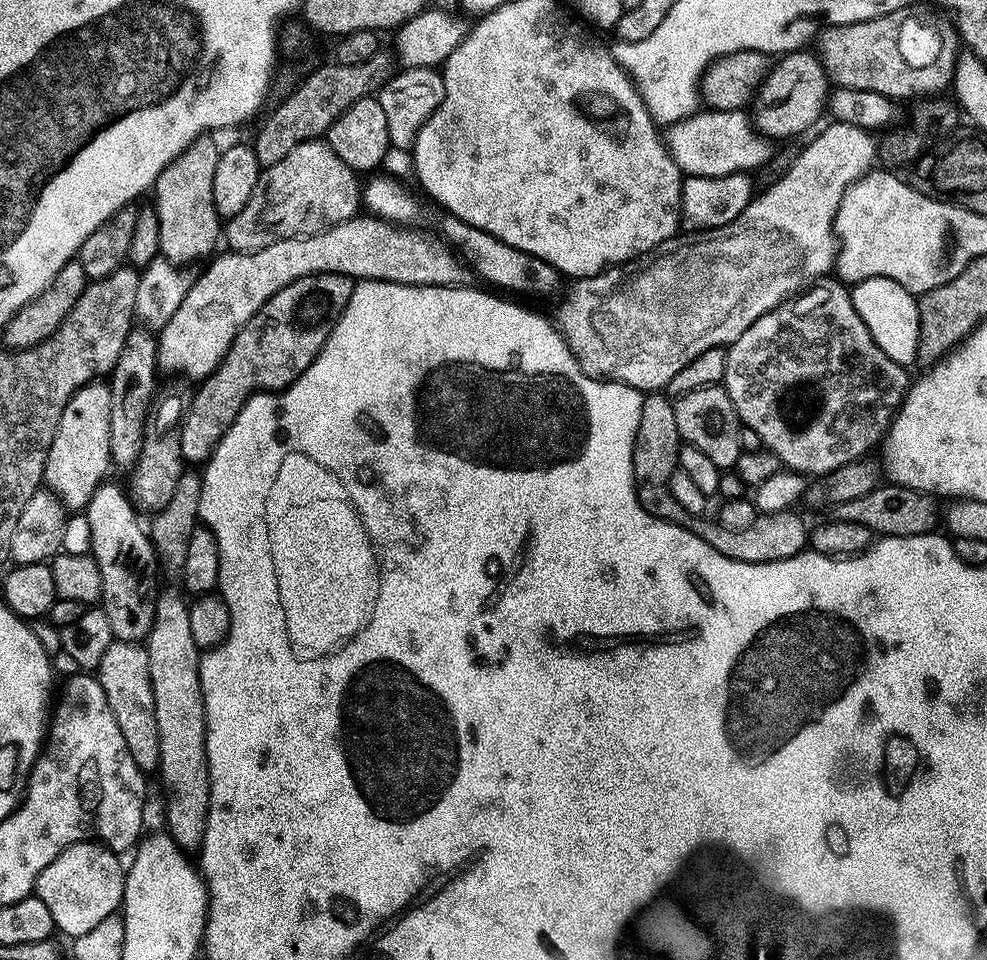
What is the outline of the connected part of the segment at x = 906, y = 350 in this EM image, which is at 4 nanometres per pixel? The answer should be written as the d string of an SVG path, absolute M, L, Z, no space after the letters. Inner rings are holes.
M881 276L860 280L851 285L850 291L858 318L866 322L866 330L870 330L879 348L894 358L894 362L905 366L915 365L916 351L920 345L920 305L917 297L898 286L898 282Z

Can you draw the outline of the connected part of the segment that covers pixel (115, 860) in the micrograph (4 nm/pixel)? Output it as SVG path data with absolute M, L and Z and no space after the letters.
M83 840L58 854L42 874L38 874L34 894L46 902L50 910L50 918L54 918L57 929L65 932L68 938L75 938L86 934L93 926L98 926L102 918L117 915L118 909L124 902L124 877L126 875L125 865L120 865L121 857L113 852L106 844L95 840Z

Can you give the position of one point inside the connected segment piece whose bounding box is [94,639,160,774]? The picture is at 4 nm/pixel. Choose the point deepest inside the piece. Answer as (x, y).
(123, 673)

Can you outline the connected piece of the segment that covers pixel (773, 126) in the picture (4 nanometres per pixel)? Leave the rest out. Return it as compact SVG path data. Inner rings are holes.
M815 51L785 52L777 60L780 61L771 65L768 77L756 91L750 115L763 136L773 142L788 142L793 139L791 136L800 136L807 128L814 127L820 115L825 115L830 81Z

